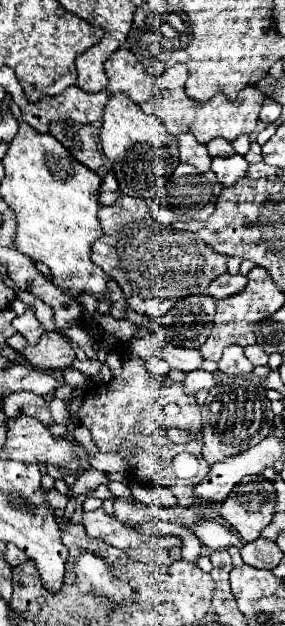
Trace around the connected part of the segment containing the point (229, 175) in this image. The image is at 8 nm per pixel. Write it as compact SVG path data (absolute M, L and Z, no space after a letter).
M241 155L233 157L217 157L211 163L211 171L215 173L219 185L223 187L233 187L239 177L245 177L249 163Z

